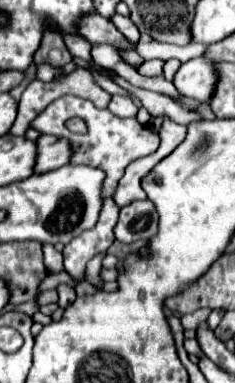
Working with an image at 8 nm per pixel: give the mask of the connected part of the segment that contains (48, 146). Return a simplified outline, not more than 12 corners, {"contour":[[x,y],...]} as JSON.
{"contour":[[42,134],[36,140],[34,174],[68,164],[68,140]]}

